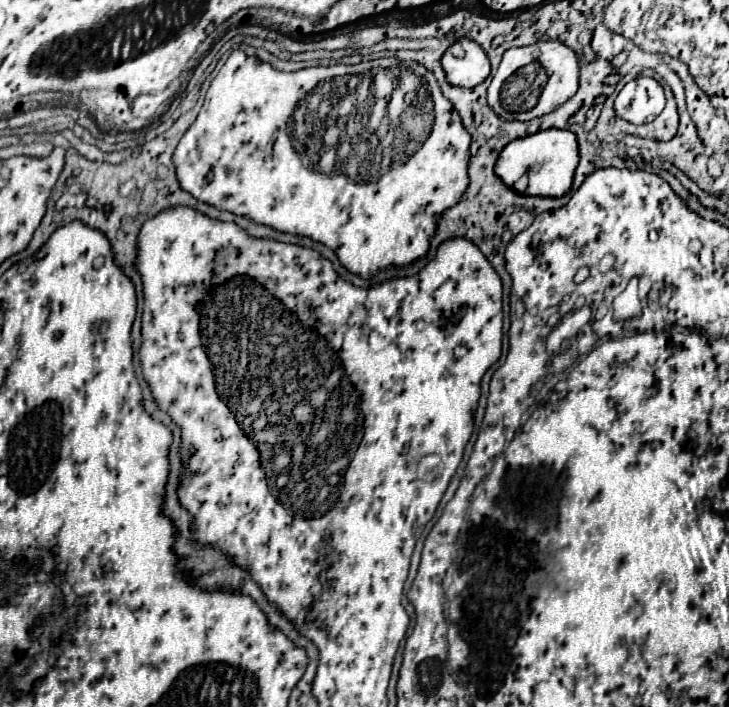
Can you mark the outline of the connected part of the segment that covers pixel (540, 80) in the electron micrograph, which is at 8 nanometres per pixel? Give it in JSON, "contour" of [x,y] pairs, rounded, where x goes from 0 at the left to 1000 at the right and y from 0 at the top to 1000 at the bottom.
{"contour":[[[767,57],[753,59],[734,59],[728,65],[698,68],[690,76],[682,105],[674,113],[668,127],[668,144],[679,156],[682,164],[690,170],[712,170],[726,173],[731,167],[742,167],[781,139],[789,136],[794,127],[794,85],[791,76],[778,68]]]}

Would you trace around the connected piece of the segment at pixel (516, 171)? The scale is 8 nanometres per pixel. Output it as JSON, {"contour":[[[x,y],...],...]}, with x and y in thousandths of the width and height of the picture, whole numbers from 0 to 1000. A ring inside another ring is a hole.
{"contour":[[[756,181],[756,184],[742,184],[742,187],[734,187],[731,192],[720,192],[720,195],[712,195],[706,201],[695,204],[684,218],[679,243],[682,243],[682,249],[687,249],[687,255],[698,266],[704,266],[704,260],[720,243],[726,243],[726,263],[717,274],[767,280],[783,269],[791,232],[794,232],[791,192],[783,184]]]}

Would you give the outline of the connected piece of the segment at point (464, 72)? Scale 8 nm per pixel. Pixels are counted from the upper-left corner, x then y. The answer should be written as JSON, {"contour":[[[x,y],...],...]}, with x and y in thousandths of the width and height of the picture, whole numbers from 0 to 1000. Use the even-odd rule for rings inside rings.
{"contour":[[[643,54],[627,57],[627,62],[610,74],[605,91],[616,119],[632,124],[652,124],[674,102],[674,91],[665,71]],[[627,68],[632,68],[632,76],[624,76]]]}

